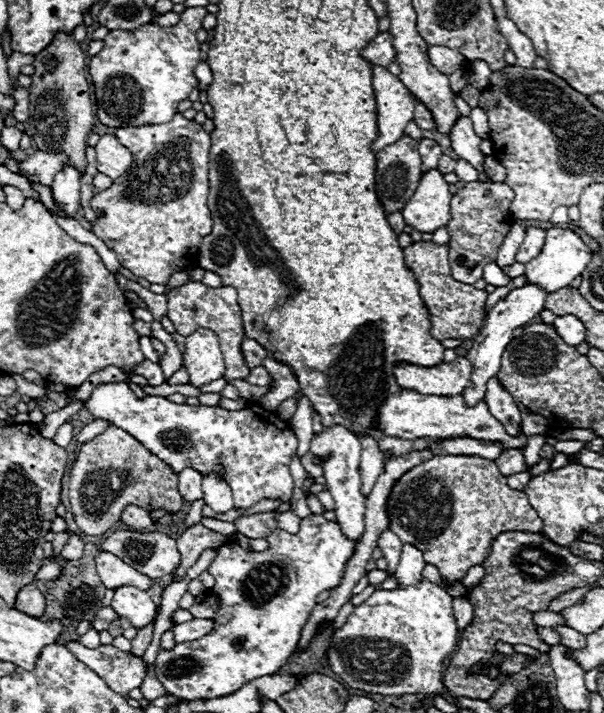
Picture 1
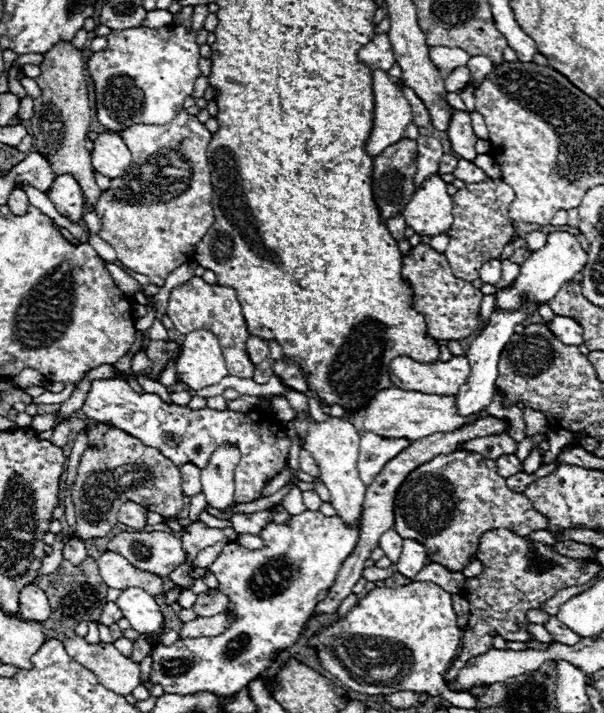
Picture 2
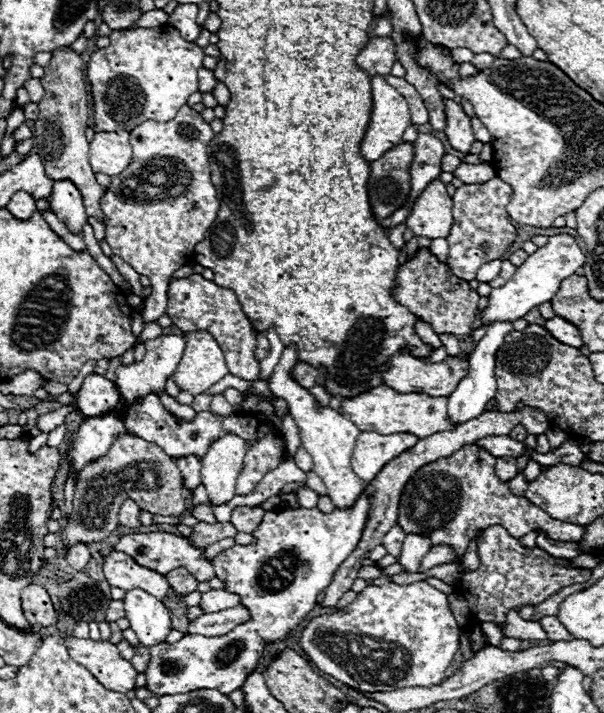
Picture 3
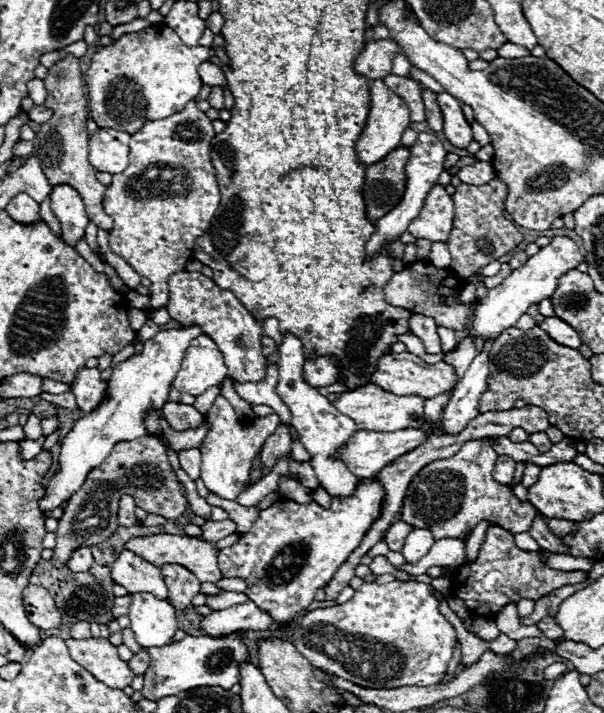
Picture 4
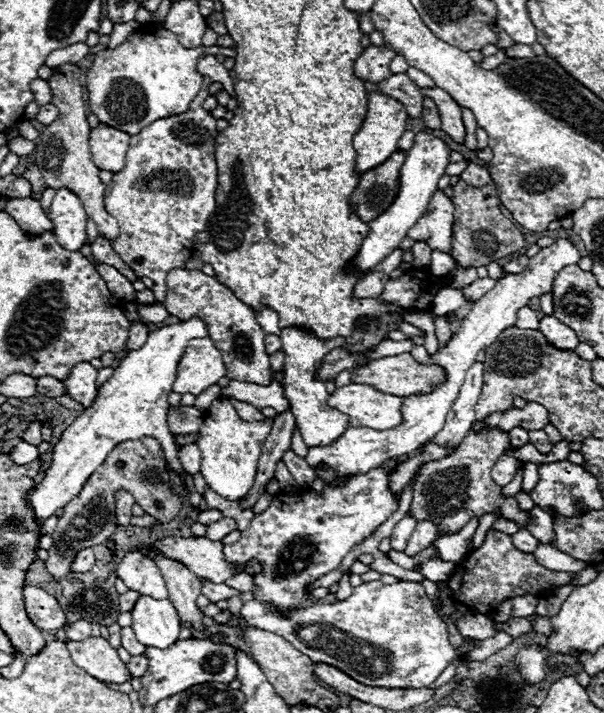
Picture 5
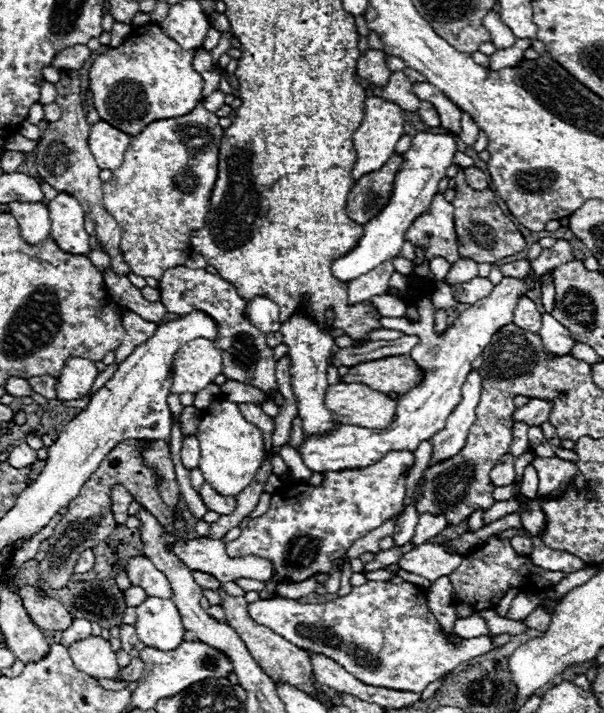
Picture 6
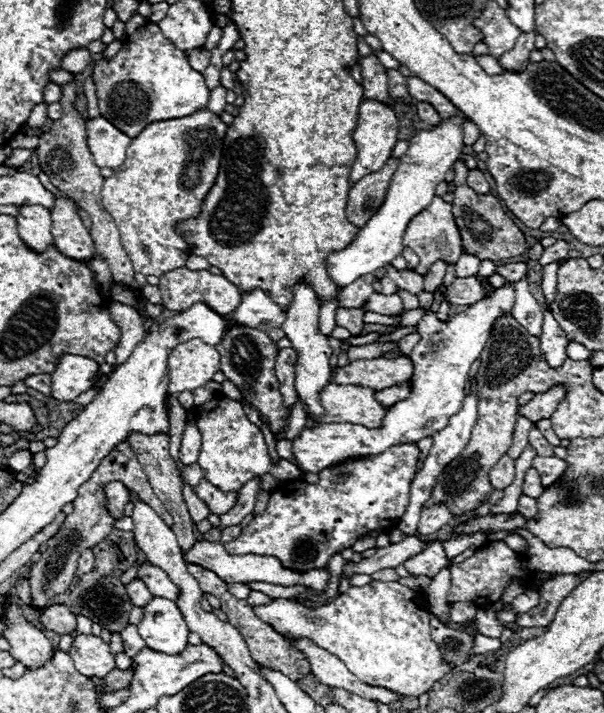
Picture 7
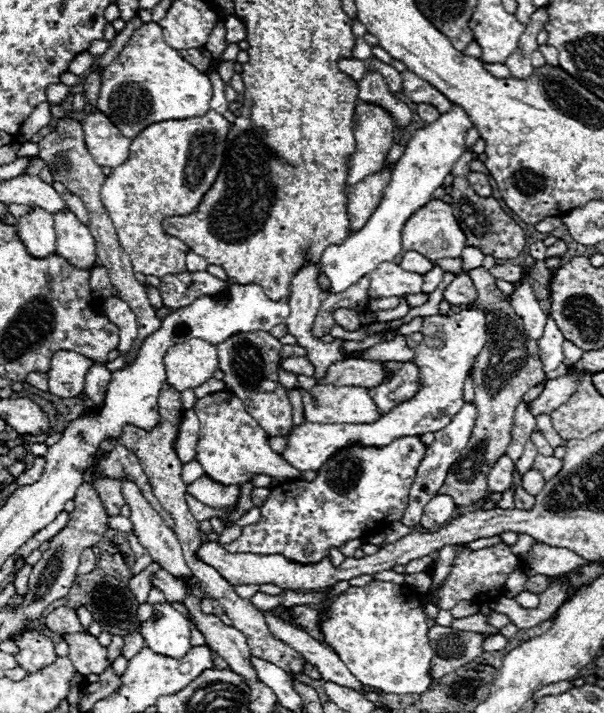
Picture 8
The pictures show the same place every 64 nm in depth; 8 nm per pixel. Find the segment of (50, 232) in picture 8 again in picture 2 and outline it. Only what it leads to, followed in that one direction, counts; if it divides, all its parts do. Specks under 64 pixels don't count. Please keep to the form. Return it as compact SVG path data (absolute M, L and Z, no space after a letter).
M14 188L14 190L10 192L8 206L10 206L10 210L12 210L14 214L22 216L22 214L26 212L26 208L28 208L28 196L26 196L20 188Z

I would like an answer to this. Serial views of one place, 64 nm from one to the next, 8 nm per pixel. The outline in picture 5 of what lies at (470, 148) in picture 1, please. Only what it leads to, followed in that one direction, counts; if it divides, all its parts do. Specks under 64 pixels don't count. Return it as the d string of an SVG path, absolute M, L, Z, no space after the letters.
M422 88L424 96L430 96L440 110L440 118L442 118L442 130L458 144L464 144L466 140L466 128L462 122L462 112L460 112L460 104L442 88Z

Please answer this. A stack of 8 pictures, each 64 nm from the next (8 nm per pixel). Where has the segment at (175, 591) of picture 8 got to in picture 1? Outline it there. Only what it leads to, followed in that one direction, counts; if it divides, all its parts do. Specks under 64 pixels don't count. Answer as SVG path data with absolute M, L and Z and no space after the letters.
M98 552L94 556L96 572L106 588L118 588L118 584L134 584L136 588L150 588L152 580L148 576L142 576L110 552Z

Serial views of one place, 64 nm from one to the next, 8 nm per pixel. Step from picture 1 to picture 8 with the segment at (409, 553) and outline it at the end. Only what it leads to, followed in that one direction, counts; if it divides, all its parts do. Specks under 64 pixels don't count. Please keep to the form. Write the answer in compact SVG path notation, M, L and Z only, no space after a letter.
M434 496L434 500L430 500L430 504L426 504L424 512L422 512L422 520L420 526L428 532L434 532L438 528L442 528L444 524L450 522L452 514L454 514L454 500L450 496Z

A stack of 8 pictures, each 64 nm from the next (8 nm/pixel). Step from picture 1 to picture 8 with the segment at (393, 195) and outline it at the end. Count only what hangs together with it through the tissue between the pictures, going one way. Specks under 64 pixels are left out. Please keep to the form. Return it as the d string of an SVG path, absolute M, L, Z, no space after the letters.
M386 164L386 168L374 176L366 176L366 180L358 182L350 194L348 194L348 220L352 232L360 230L372 212L378 208L382 200L382 192L390 182L390 174L394 170L394 164Z

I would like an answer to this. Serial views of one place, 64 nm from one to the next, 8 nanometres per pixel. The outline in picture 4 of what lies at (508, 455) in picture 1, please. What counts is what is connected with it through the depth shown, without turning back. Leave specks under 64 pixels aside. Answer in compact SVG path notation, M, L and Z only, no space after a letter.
M498 456L496 468L494 468L494 480L498 480L500 484L510 484L514 478L514 466L516 466L514 458Z

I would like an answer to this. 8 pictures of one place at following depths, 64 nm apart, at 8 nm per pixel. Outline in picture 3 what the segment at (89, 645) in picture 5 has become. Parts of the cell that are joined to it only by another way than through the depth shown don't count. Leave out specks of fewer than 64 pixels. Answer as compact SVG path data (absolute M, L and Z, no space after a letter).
M66 638L68 654L88 668L102 686L126 694L136 686L136 668L118 654L118 648L104 640L84 640L84 638Z

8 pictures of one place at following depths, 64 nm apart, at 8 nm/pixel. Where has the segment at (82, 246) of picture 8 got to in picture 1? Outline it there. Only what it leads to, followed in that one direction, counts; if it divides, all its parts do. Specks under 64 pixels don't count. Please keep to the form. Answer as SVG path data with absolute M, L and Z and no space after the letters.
M66 166L54 176L54 182L50 186L56 204L70 216L76 216L80 210L80 176L82 174L76 168Z

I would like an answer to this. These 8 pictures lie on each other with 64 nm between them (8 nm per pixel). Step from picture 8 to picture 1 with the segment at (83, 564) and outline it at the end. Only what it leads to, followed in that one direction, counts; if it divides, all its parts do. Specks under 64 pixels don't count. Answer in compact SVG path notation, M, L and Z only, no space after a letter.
M70 534L68 542L62 548L62 558L66 560L80 560L84 554L84 542L78 534Z

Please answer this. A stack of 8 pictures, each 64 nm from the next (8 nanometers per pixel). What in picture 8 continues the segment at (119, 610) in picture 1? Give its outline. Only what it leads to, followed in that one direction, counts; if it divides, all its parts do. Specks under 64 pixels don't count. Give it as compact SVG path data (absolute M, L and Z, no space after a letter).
M168 602L154 604L154 616L138 628L150 650L172 658L182 658L192 648L190 630L190 622Z

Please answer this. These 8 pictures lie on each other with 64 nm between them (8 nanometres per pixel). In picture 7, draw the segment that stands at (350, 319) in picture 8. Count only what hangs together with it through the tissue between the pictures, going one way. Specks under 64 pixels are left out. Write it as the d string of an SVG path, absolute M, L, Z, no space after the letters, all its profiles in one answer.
M338 308L336 310L336 326L342 326L346 330L350 330L352 336L358 336L362 332L362 328L366 326L364 322L364 314L366 308Z

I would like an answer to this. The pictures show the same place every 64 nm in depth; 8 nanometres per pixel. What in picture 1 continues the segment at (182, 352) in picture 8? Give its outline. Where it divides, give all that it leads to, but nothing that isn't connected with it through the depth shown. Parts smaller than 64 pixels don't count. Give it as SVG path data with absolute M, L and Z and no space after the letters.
M200 328L194 334L186 336L182 356L182 364L188 368L190 374L190 384L196 388L222 378L226 372L220 340L212 330Z

